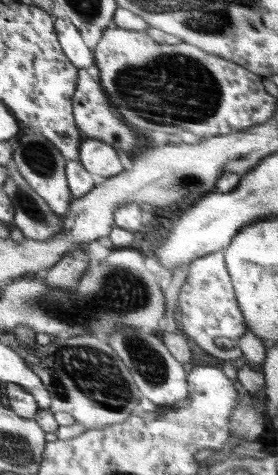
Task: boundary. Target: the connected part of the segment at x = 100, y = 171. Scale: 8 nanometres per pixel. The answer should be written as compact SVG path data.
M86 137L81 148L81 161L100 180L122 174L124 164L119 150L110 143Z

